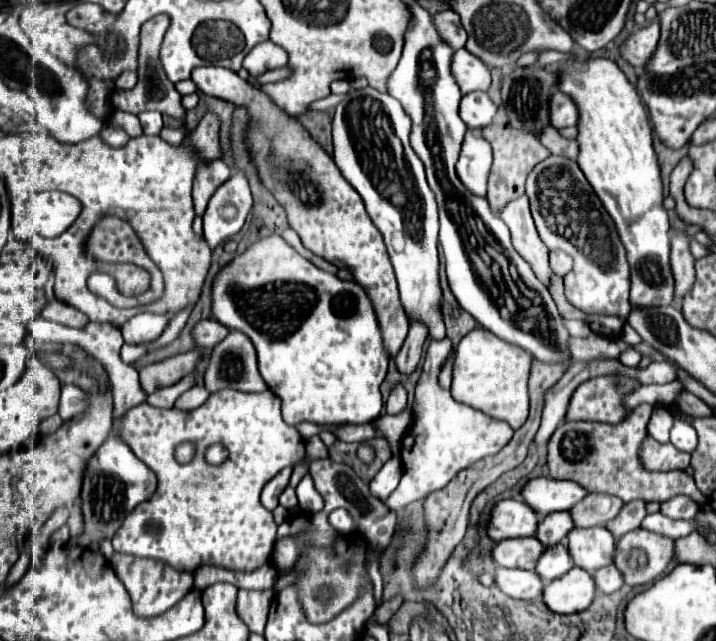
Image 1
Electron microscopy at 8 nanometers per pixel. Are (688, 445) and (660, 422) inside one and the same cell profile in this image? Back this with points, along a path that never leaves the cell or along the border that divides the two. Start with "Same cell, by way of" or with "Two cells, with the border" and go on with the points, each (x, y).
Two cells, with the border (669, 408), (670, 410), (672, 410), (671, 415), (673, 418), (673, 423), (671, 423), (671, 430), (669, 435), (669, 443)

